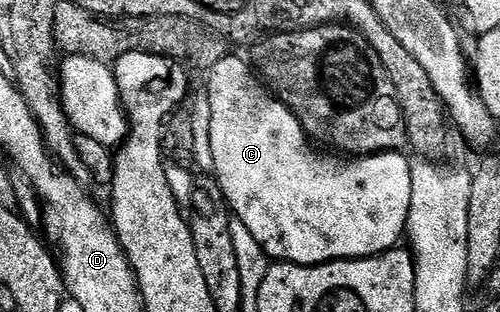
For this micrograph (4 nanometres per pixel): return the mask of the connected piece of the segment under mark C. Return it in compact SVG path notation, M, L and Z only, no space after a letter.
M229 53L206 72L209 141L213 145L215 166L213 178L225 193L232 216L240 219L245 229L257 237L257 245L261 245L272 260L302 267L332 263L335 259L365 259L392 250L407 230L413 197L412 160L399 151L340 157L316 149L295 114L267 90L252 64L243 59Z

